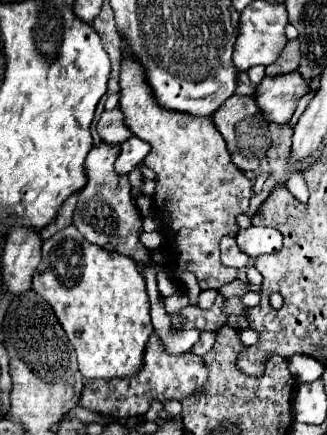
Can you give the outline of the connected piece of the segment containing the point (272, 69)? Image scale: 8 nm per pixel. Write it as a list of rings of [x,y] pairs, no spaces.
[[[288,41],[284,51],[280,53],[280,57],[266,67],[266,75],[280,75],[280,73],[288,73],[288,71],[296,71],[296,67],[300,65],[300,53],[298,53],[298,41]]]

